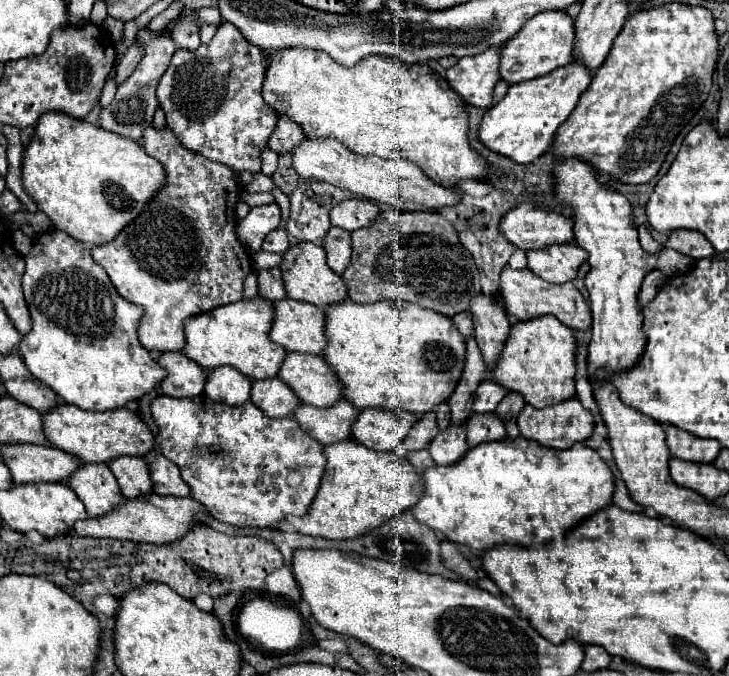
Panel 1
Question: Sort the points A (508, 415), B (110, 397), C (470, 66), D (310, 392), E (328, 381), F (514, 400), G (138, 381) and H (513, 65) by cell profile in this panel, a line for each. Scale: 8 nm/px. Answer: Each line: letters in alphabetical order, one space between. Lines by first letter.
A F
B G
C
D E
H

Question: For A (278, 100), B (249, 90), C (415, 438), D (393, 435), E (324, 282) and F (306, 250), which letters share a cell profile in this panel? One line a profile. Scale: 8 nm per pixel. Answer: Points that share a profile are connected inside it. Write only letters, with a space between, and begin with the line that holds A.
A
B
C
D
E F

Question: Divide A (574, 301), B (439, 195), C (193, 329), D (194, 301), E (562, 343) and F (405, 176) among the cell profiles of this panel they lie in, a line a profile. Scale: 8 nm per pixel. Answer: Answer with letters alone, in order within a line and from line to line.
A
B F
C
D
E

